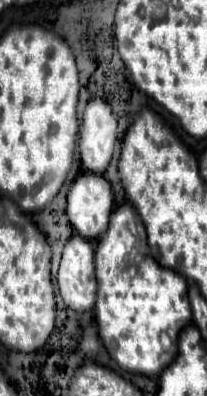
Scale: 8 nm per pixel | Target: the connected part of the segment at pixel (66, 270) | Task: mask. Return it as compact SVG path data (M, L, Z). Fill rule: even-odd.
M72 235L64 245L62 263L58 269L58 287L66 307L74 311L86 311L94 307L94 245L88 239Z

